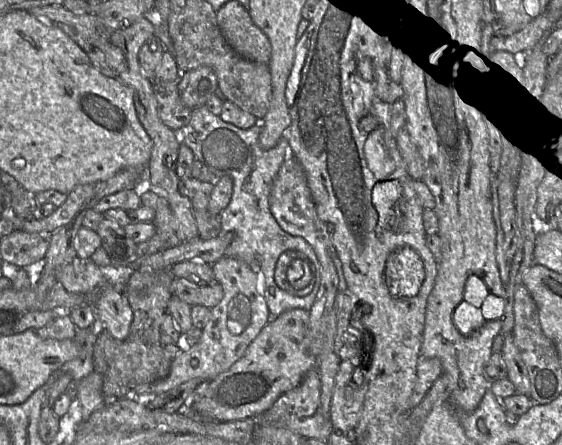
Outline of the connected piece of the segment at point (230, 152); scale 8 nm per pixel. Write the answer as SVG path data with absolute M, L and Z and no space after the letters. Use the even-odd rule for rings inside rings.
M202 105L192 109L188 124L174 131L180 143L186 144L193 151L195 159L203 162L216 178L232 178L232 196L220 213L221 231L233 232L235 235L225 250L225 256L259 265L263 274L262 290L272 319L288 310L309 311L312 308L321 283L321 266L313 247L303 237L284 231L271 213L269 195L280 166L290 154L289 143L285 135L273 148L262 149L259 144L261 130L261 123L241 129L225 122L220 115L213 114L206 105ZM287 250L304 253L315 265L315 284L308 295L291 295L275 282L276 262L280 254Z

